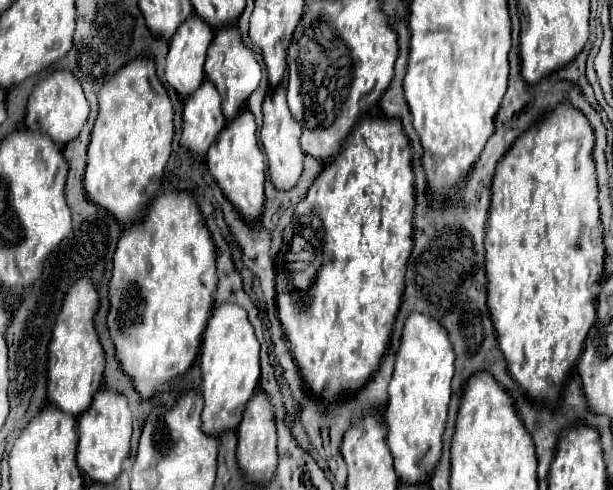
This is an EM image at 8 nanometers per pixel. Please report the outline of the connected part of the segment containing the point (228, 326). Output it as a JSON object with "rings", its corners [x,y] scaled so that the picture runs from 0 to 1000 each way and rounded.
{"rings":[[[352,622],[336,676],[330,684],[330,876],[339,888],[359,888],[365,876],[388,876],[395,859],[395,839],[421,790],[424,778],[424,741],[421,741],[424,700],[414,684],[414,667],[405,655],[405,643],[395,627],[382,622]]]}

